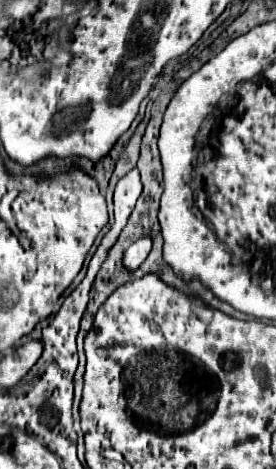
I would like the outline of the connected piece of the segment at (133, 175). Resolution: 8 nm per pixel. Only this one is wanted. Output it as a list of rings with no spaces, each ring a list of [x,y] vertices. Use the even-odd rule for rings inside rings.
[[[132,169],[126,177],[122,177],[114,191],[114,211],[132,211],[138,197],[142,193],[140,173],[138,169]]]

